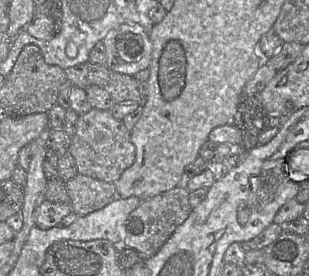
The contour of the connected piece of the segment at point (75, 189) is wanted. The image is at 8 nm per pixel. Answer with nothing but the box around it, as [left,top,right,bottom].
[65,173,117,217]

